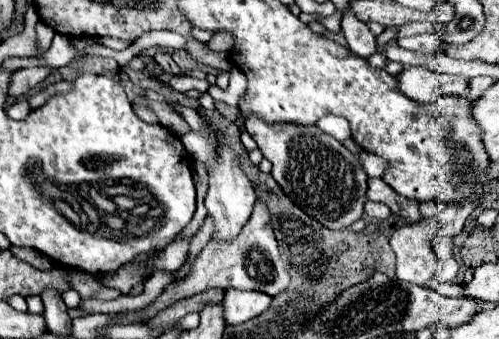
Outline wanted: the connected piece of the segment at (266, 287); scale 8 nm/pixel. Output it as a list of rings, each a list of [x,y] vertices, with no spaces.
[[[255,201],[253,205],[253,213],[251,217],[247,219],[247,223],[243,225],[243,229],[239,231],[237,237],[233,237],[231,241],[209,241],[199,257],[195,259],[193,263],[193,269],[191,269],[191,275],[177,283],[177,285],[171,285],[167,287],[153,303],[151,307],[147,309],[147,313],[143,317],[139,317],[139,321],[149,321],[155,313],[159,313],[161,309],[173,305],[175,301],[179,299],[185,299],[185,297],[191,297],[195,293],[201,293],[201,291],[207,291],[207,289],[213,289],[213,287],[221,287],[221,289],[227,289],[227,287],[235,287],[235,289],[253,289],[253,291],[263,291],[267,295],[277,295],[279,291],[287,289],[289,285],[289,275],[287,275],[287,269],[283,265],[283,261],[279,259],[279,251],[277,251],[277,241],[275,241],[275,235],[273,235],[273,229],[269,225],[269,211],[265,207],[263,201]]]

